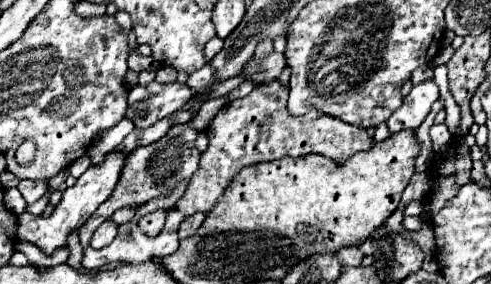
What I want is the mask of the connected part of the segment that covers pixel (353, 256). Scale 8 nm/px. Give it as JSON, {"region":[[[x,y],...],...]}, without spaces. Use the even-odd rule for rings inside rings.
{"region":[[[358,247],[340,249],[336,253],[336,257],[340,259],[340,265],[344,265],[344,267],[354,267],[354,265],[360,265],[360,261],[362,261],[362,253],[360,253]]]}

